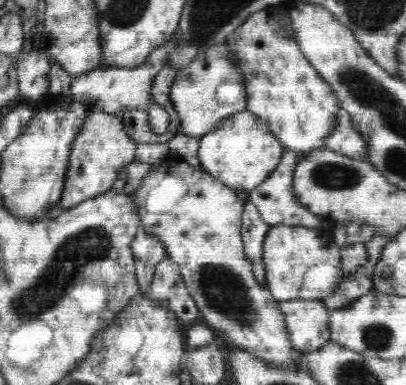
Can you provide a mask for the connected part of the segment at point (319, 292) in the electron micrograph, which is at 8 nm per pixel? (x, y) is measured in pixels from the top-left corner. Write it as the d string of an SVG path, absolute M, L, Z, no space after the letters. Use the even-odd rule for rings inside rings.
M285 224L270 226L269 233L265 237L262 256L266 271L265 286L269 288L273 299L277 302L309 299L323 301L325 297L332 296L339 283L347 279L342 271L341 249L331 237L323 237L319 228Z

